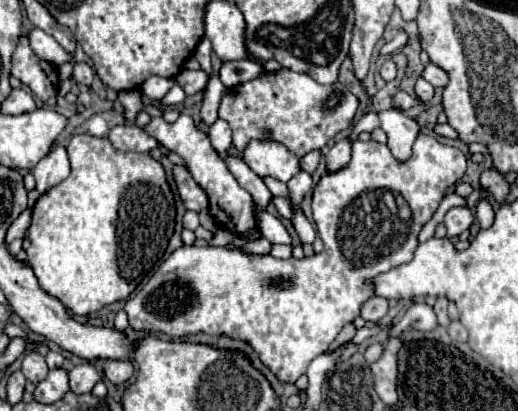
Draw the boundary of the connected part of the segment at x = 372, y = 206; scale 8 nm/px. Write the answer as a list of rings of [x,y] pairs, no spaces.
[[[419,134],[417,140],[415,140],[415,152],[413,156],[407,160],[407,162],[397,162],[391,154],[391,150],[385,146],[385,144],[379,144],[379,142],[361,142],[357,140],[353,144],[353,158],[349,162],[349,166],[345,166],[345,170],[339,170],[339,172],[333,172],[333,174],[323,174],[321,180],[315,184],[313,188],[313,220],[315,220],[315,226],[317,226],[317,232],[329,232],[329,248],[325,248],[321,254],[315,254],[313,258],[303,258],[303,260],[295,260],[295,258],[289,258],[289,260],[277,260],[273,256],[247,256],[247,254],[241,254],[237,250],[227,250],[227,248],[213,248],[213,246],[181,246],[177,248],[159,268],[157,272],[149,278],[149,282],[135,294],[131,296],[127,302],[125,302],[125,312],[129,316],[129,324],[135,328],[135,330],[147,330],[147,332],[165,332],[169,336],[185,336],[185,334],[197,334],[197,332],[207,332],[207,334],[227,334],[227,336],[233,336],[233,338],[241,338],[241,340],[247,340],[259,354],[259,358],[263,360],[263,364],[267,364],[273,374],[279,376],[279,380],[283,382],[295,382],[309,366],[309,362],[317,356],[317,354],[323,354],[329,344],[337,338],[337,334],[341,332],[341,328],[349,322],[353,322],[359,314],[361,314],[361,306],[365,300],[369,300],[373,294],[375,294],[375,284],[371,280],[375,280],[379,274],[383,272],[389,272],[391,268],[399,266],[401,262],[409,262],[419,246],[419,232],[423,228],[423,224],[435,214],[437,206],[441,204],[443,196],[445,196],[445,190],[449,186],[453,186],[463,174],[465,174],[465,168],[467,168],[467,162],[465,162],[465,156],[461,150],[457,148],[451,148],[451,146],[445,146],[441,142],[437,142],[433,136],[429,134]]]

